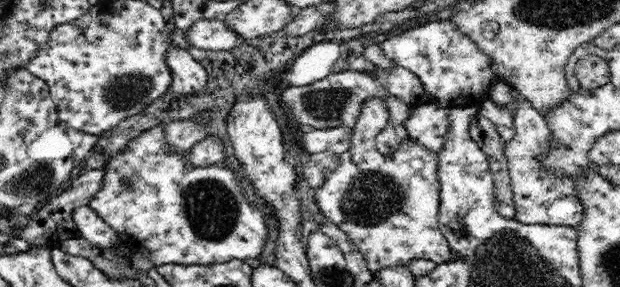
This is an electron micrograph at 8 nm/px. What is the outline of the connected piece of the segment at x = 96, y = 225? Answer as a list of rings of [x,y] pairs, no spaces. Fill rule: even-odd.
[[[90,205],[79,206],[75,208],[74,218],[78,224],[78,233],[82,234],[90,244],[103,249],[117,244],[119,234],[95,208]]]

